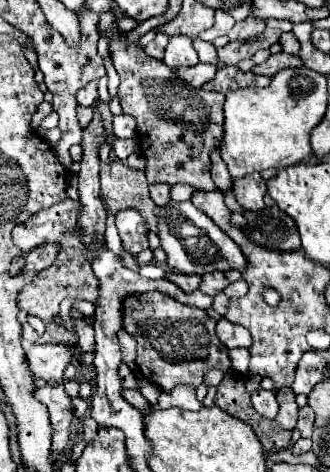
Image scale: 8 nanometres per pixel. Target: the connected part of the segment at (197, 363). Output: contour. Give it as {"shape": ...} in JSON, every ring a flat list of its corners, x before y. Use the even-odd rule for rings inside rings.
{"shape":[[159,291,129,295,123,301,123,329,137,341,137,367,143,377,171,393,177,385,199,387,203,375,217,365,231,365,229,349,215,333,215,319,203,309,187,307]]}

